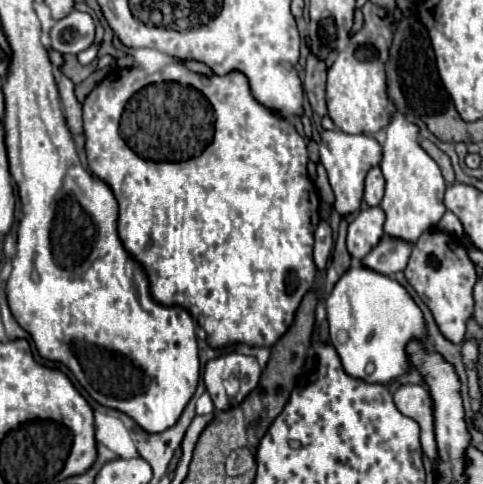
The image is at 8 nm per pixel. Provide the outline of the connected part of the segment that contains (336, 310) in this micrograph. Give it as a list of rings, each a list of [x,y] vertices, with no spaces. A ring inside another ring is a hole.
[[[352,264],[326,296],[330,344],[342,360],[342,368],[352,378],[360,378],[370,384],[388,384],[390,380],[410,372],[414,364],[406,352],[410,340],[428,342],[426,320],[420,306],[408,294],[408,290],[390,276],[378,274],[362,264]],[[368,364],[374,364],[374,372],[366,372]]]

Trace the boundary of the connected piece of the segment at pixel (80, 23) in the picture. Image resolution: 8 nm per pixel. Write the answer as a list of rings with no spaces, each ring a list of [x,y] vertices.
[[[72,10],[50,30],[50,46],[60,54],[78,54],[94,44],[94,20],[88,12]]]

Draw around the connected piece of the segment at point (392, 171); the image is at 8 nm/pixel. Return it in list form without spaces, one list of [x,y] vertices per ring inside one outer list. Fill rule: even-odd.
[[[400,112],[390,116],[380,168],[386,180],[384,198],[380,204],[382,210],[386,212],[384,232],[394,238],[416,242],[420,234],[434,228],[442,214],[446,212],[444,206],[446,182],[440,174],[438,164],[418,144],[418,126],[406,120],[406,116]]]

